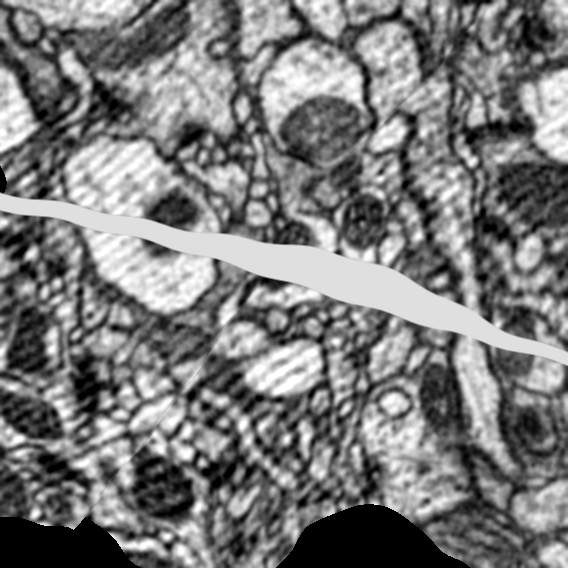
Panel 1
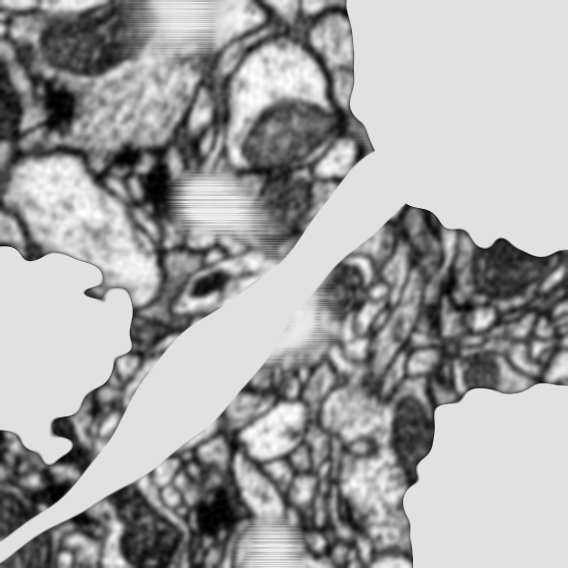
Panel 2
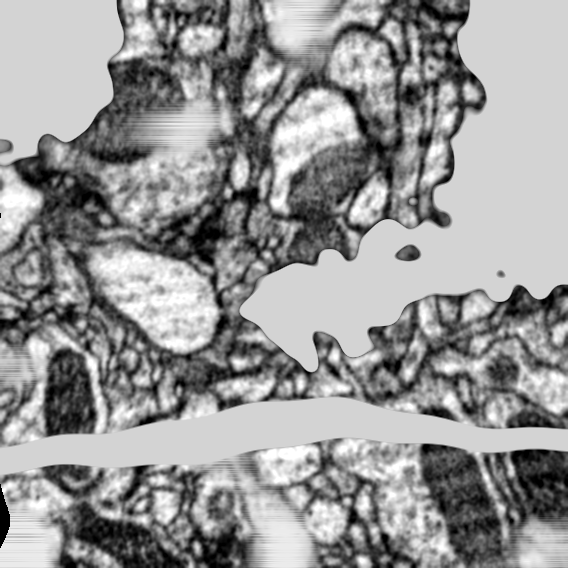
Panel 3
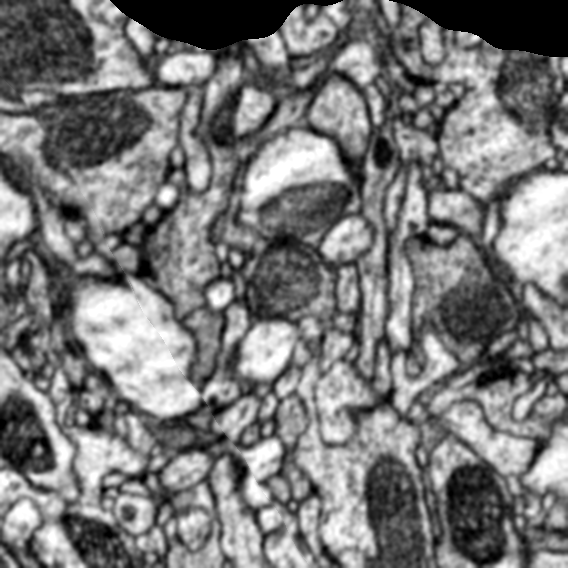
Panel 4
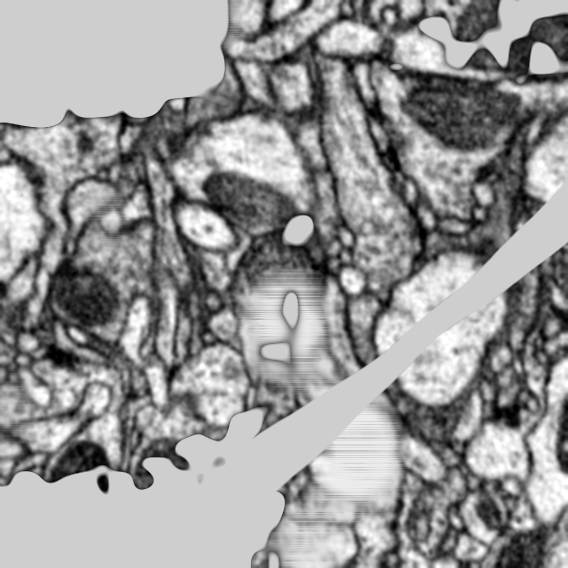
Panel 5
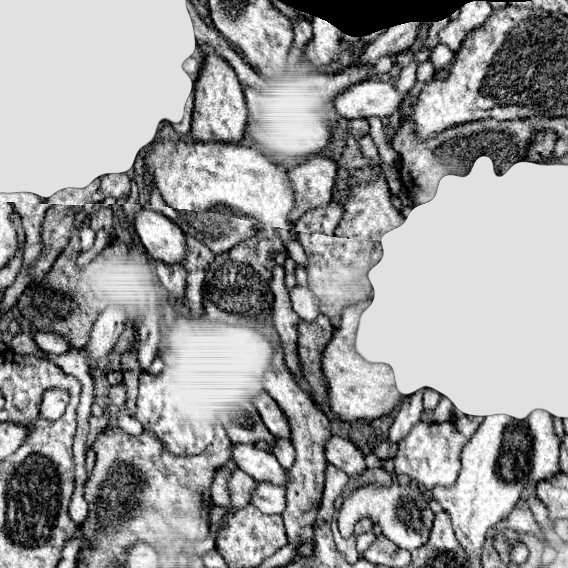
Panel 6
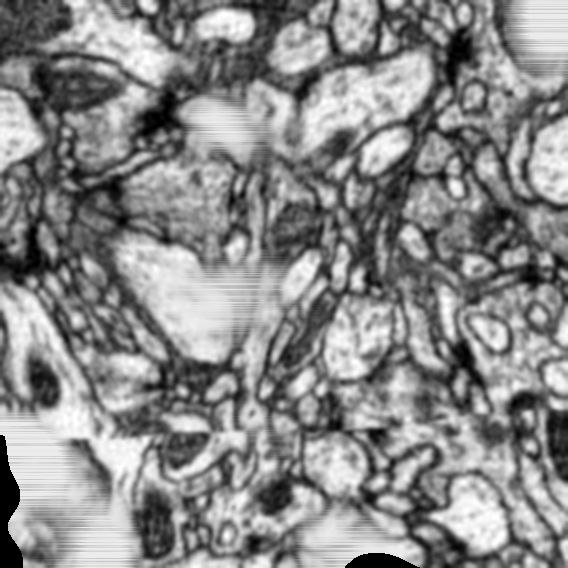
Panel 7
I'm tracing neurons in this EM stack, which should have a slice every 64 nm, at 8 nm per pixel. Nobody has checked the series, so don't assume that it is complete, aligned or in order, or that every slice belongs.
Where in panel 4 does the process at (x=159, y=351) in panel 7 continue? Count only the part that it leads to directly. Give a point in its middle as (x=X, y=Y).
(x=141, y=439)

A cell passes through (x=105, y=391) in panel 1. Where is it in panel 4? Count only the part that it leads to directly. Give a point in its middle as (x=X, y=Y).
(x=133, y=487)

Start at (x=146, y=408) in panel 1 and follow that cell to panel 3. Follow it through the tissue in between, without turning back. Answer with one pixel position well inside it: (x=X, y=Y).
(x=199, y=410)

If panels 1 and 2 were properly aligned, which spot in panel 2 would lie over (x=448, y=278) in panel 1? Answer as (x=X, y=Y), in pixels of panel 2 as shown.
(x=415, y=339)

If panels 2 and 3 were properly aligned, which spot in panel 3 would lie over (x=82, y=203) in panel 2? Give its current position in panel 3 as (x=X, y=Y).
(x=146, y=269)

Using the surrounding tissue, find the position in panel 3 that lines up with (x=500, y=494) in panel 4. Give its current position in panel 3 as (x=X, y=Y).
(x=566, y=459)

